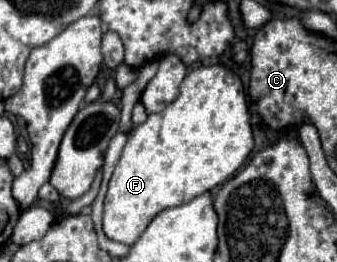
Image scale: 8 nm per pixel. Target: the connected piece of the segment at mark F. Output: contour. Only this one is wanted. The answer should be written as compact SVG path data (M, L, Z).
M220 64L202 66L188 72L180 86L180 96L162 114L150 114L144 124L136 126L122 150L104 198L102 230L106 238L132 246L158 212L170 206L186 204L228 180L246 162L252 148L252 124L238 74Z

